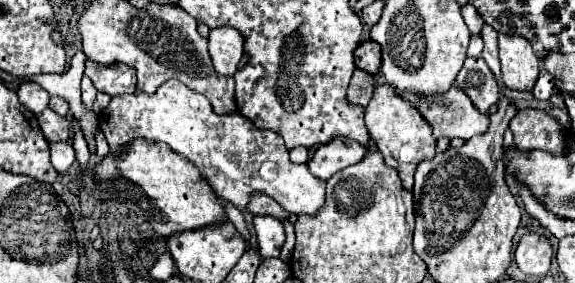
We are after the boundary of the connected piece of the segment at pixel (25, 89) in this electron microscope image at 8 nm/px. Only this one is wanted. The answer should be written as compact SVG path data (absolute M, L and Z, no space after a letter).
M23 83L17 91L19 95L19 101L29 109L33 111L35 115L43 113L43 109L47 109L49 105L49 93L45 89L41 89L37 83Z

